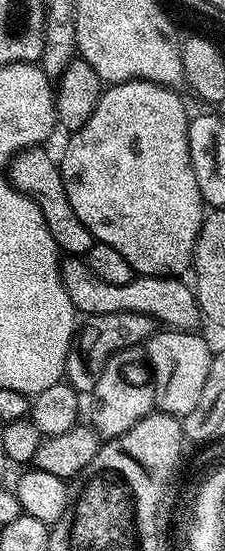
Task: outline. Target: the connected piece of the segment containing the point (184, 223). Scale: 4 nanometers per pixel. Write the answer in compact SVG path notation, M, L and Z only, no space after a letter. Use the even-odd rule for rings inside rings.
M119 81L110 84L102 92L95 111L91 111L91 119L87 119L87 123L83 123L83 127L70 136L73 138L66 143L65 150L61 155L59 154L63 187L66 188L67 199L70 200L71 207L75 209L75 214L88 227L94 242L102 241L115 247L115 251L119 251L119 255L123 255L123 259L127 259L127 263L131 263L134 274L142 277L175 277L184 274L184 269L186 272L192 266L193 258L197 252L197 236L201 225L205 222L207 212L205 202L201 200L199 183L195 183L195 171L191 167L191 155L189 154L191 113L185 110L185 101L177 92L176 88L150 81Z

